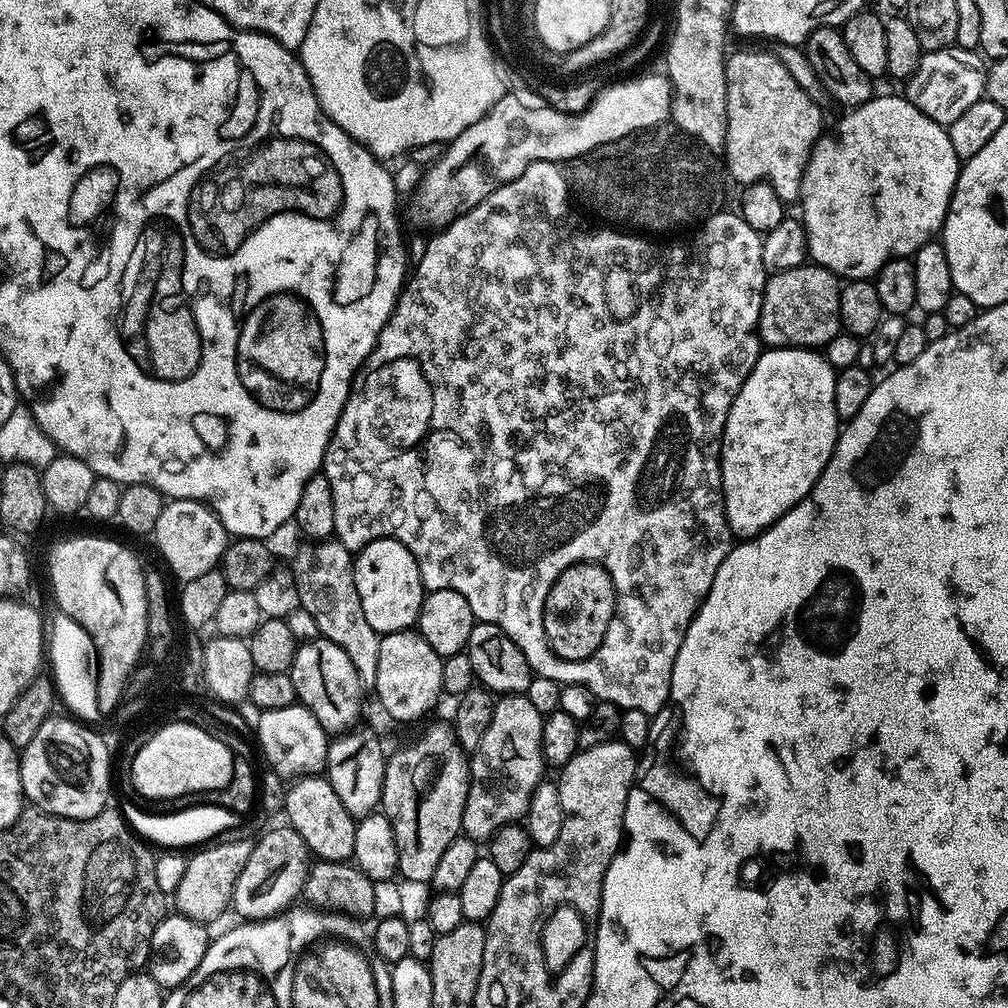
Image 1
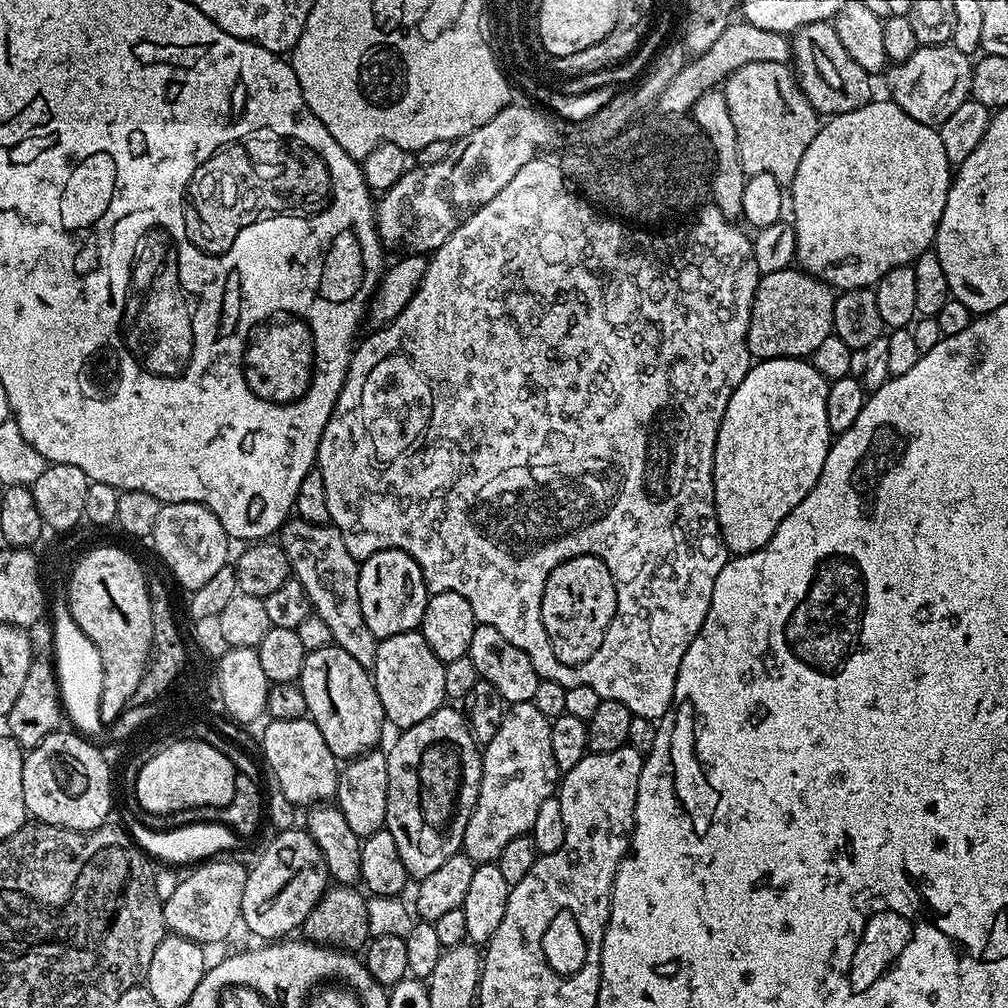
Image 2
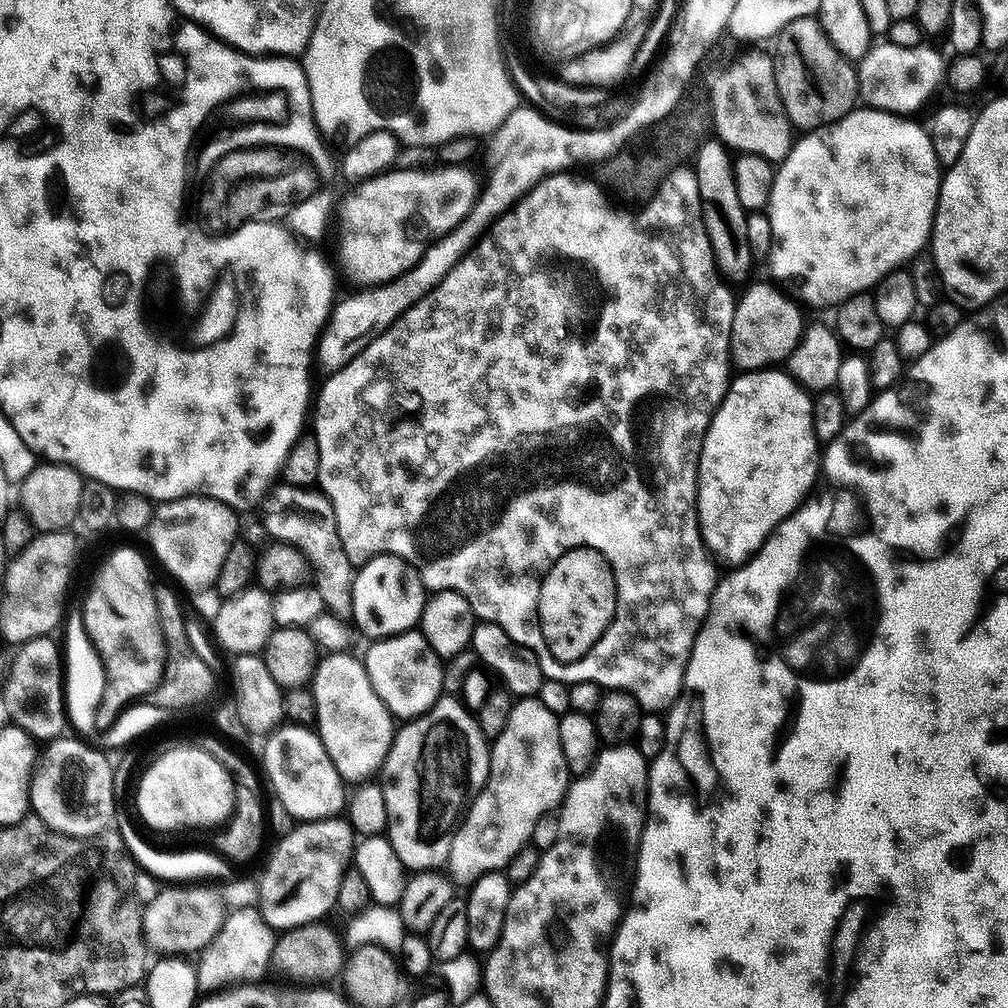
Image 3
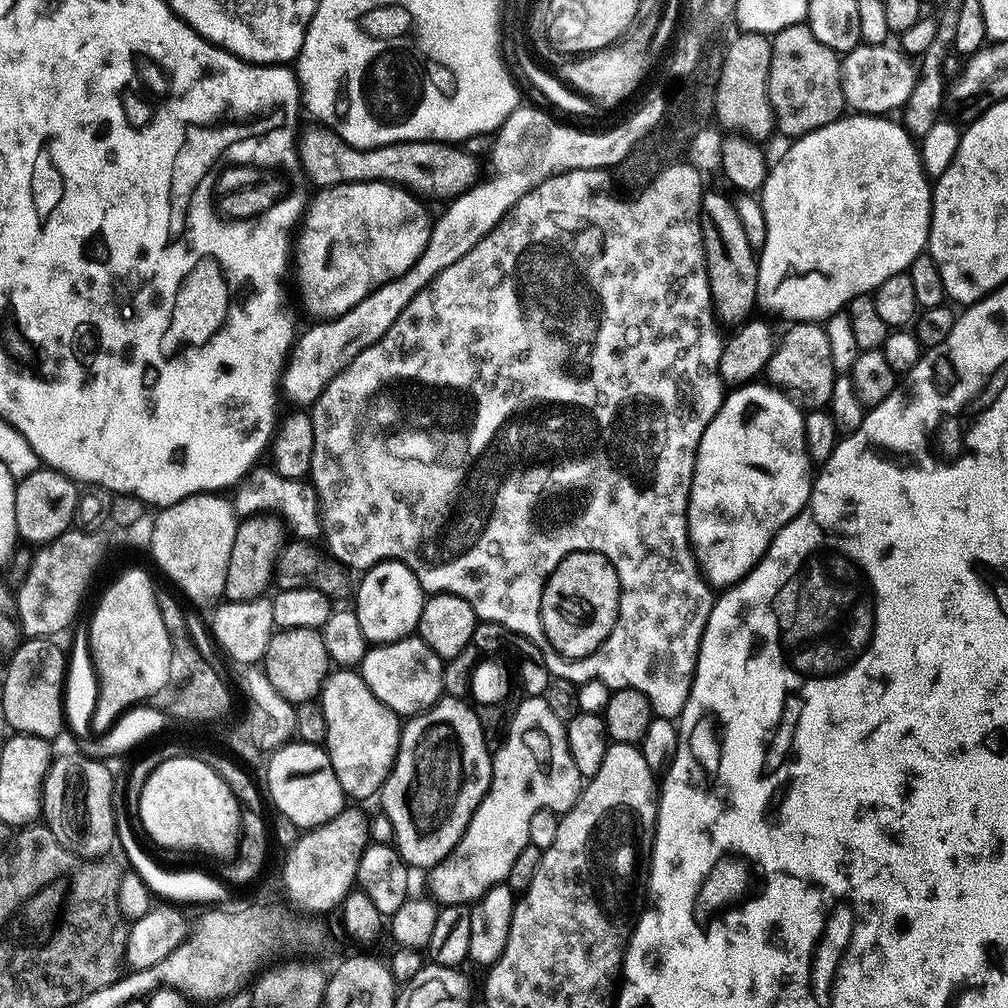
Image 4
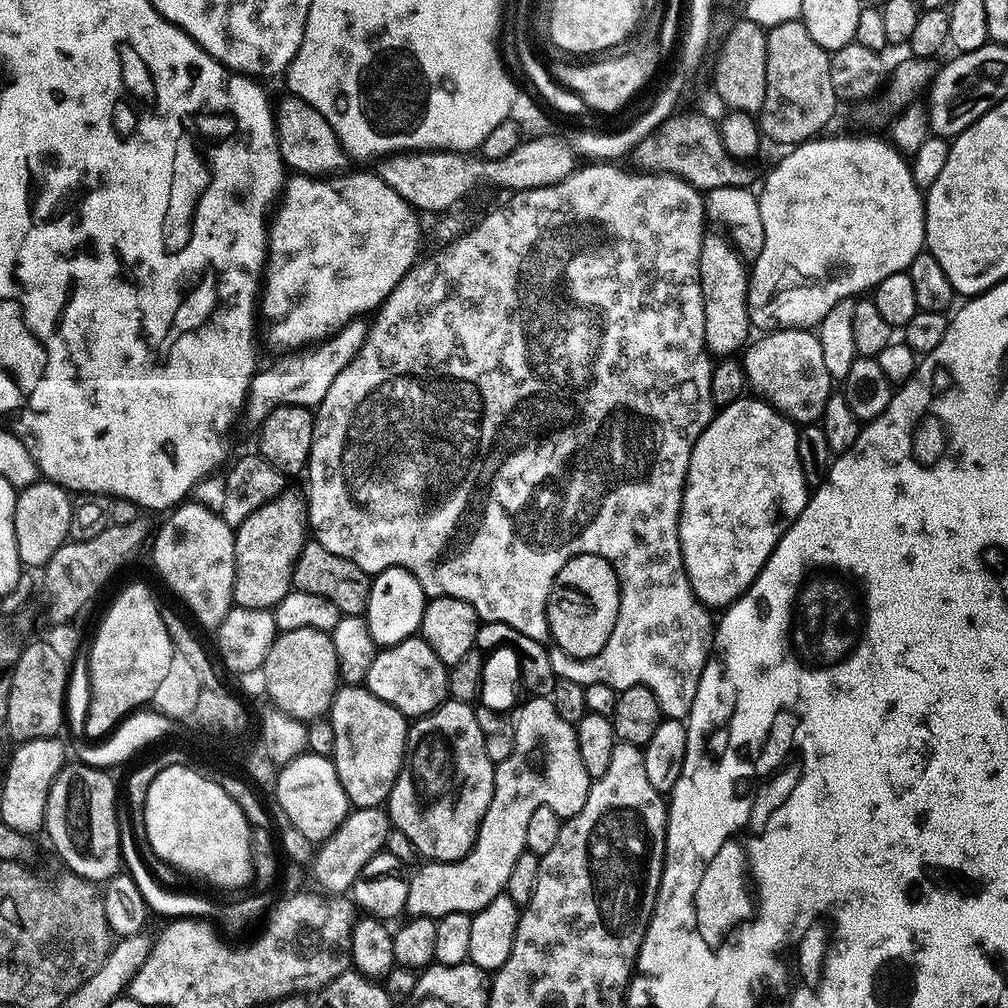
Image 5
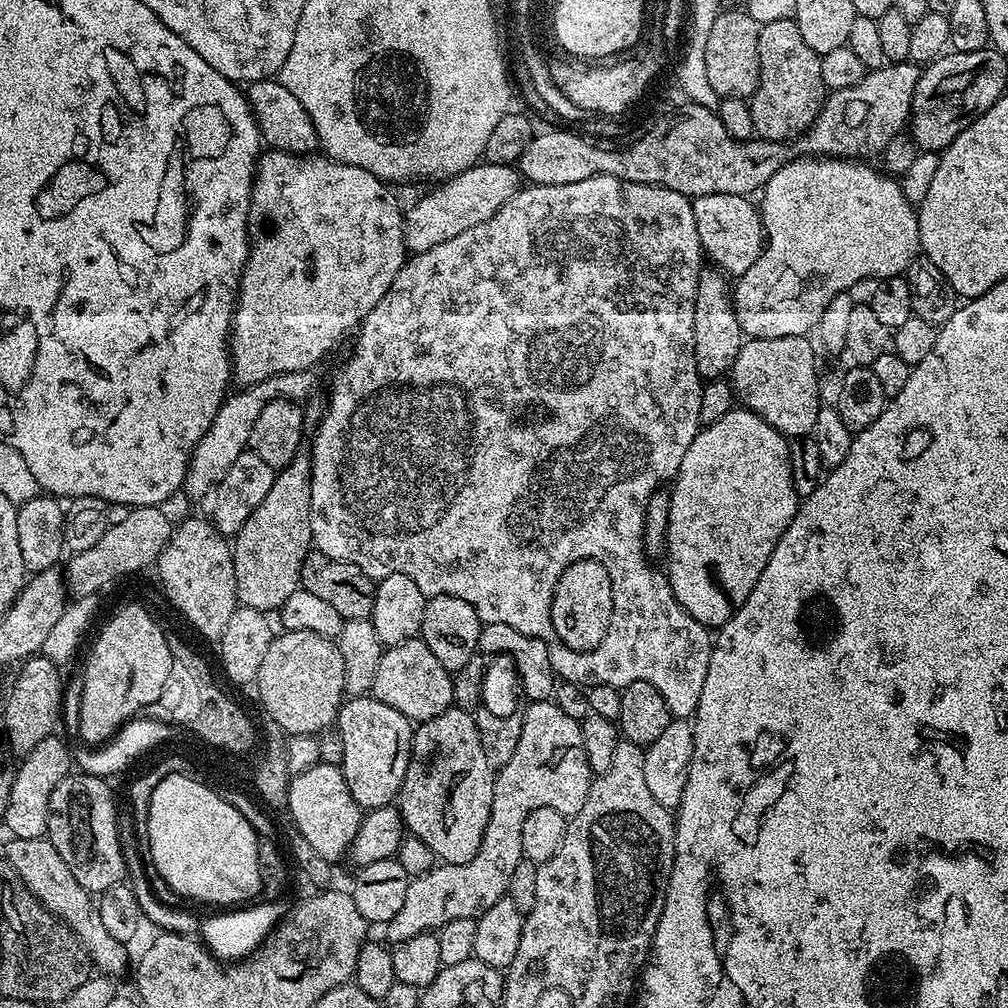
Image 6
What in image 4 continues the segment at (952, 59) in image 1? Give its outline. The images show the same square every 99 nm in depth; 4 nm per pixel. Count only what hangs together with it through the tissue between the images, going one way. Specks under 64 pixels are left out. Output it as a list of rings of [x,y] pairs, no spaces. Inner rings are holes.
[[[861,42],[854,50],[843,53],[840,77],[845,105],[853,113],[892,114],[895,108],[896,111],[903,109],[910,98],[916,86],[918,68],[899,47]]]

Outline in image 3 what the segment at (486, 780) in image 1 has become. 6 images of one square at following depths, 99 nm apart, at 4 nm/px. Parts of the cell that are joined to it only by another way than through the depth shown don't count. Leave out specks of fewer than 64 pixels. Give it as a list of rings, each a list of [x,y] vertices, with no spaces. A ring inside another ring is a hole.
[[[537,698],[517,699],[506,730],[491,741],[488,781],[469,804],[450,842],[446,870],[451,879],[457,885],[470,886],[482,874],[507,869],[510,858],[530,843],[534,822],[564,803],[569,783],[566,758],[562,758],[558,742],[558,716]]]

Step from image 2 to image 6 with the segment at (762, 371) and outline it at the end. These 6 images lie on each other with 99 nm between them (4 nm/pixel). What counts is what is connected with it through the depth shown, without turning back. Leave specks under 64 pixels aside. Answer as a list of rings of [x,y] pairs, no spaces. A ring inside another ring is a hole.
[[[743,406],[733,408],[730,414],[726,414],[726,418],[718,418],[718,422],[703,425],[694,438],[694,442],[690,442],[690,450],[686,450],[686,458],[682,458],[682,466],[676,471],[674,483],[670,488],[672,497],[670,498],[670,522],[666,549],[666,561],[668,560],[666,584],[674,590],[674,598],[678,598],[680,605],[709,630],[723,628],[726,621],[732,617],[732,613],[744,605],[746,598],[750,598],[750,590],[754,590],[758,578],[762,578],[762,570],[766,570],[766,562],[770,562],[770,554],[774,554],[774,546],[778,546],[782,534],[786,534],[790,522],[796,516],[798,497],[790,474],[789,458],[789,437],[774,430],[774,426],[770,426],[765,420],[758,418],[758,414],[748,411]]]

